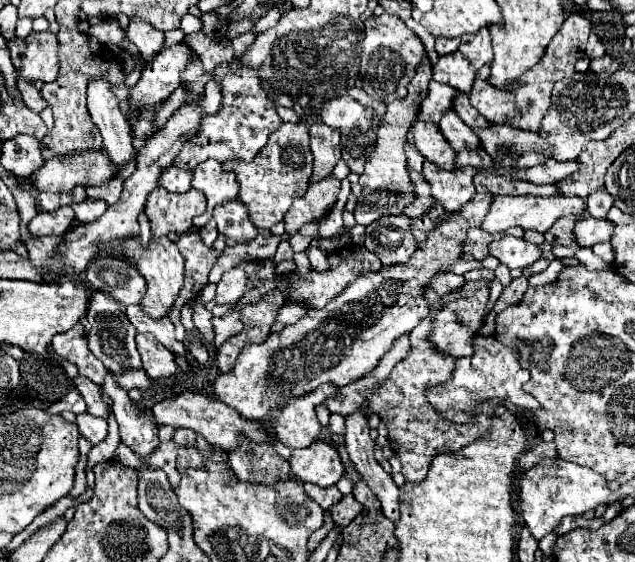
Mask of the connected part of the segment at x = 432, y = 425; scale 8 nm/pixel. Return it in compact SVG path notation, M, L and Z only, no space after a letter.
M424 318L412 332L412 352L394 366L384 386L376 392L368 392L368 408L370 412L378 414L386 420L388 426L388 442L394 454L402 462L402 474L408 482L420 482L426 478L430 462L442 454L442 452L458 452L470 442L482 440L486 430L480 424L454 424L446 418L442 418L428 402L426 402L426 390L430 386L442 386L442 382L450 380L450 374L454 372L454 358L440 356L438 350L434 350L434 344L430 342L430 334L434 328L434 318Z

